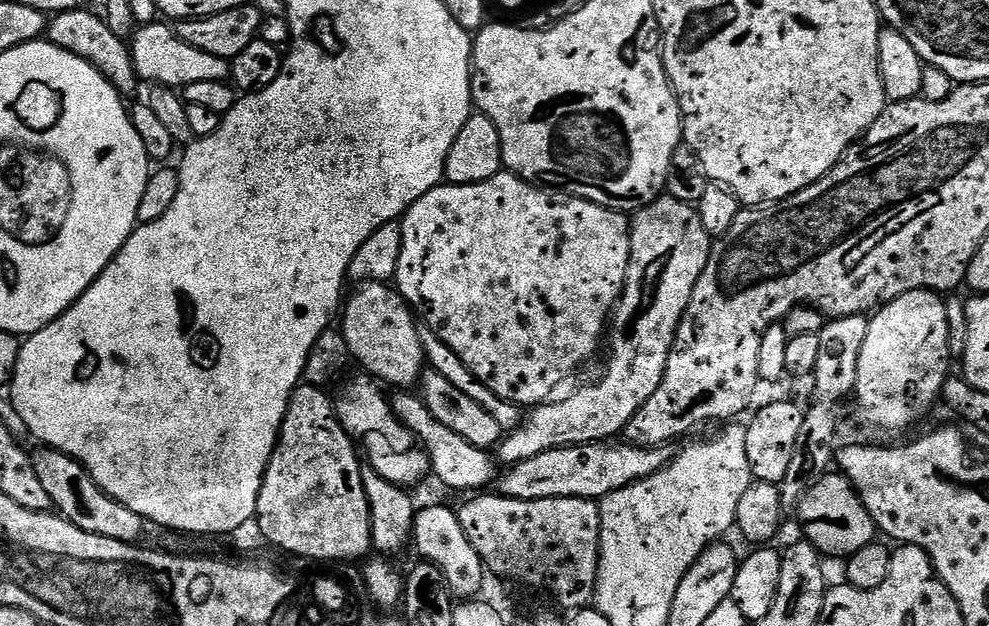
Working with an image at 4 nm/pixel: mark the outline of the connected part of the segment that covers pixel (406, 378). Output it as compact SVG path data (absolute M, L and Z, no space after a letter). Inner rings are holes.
M368 282L357 296L347 297L342 308L349 357L360 363L368 376L396 386L412 386L426 368L424 344L420 340L417 317L407 300L388 282ZM348 304L348 305L347 305ZM413 316L413 317L412 317Z

